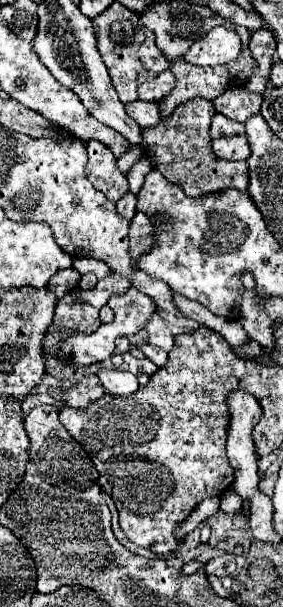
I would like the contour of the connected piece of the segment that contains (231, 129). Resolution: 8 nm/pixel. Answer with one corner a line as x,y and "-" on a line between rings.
215,115
213,121
211,121
211,129
209,129
209,135
213,139
217,137
231,137
231,135
241,135
245,133
245,125
239,123
239,121
231,121
229,117
223,117
223,115

